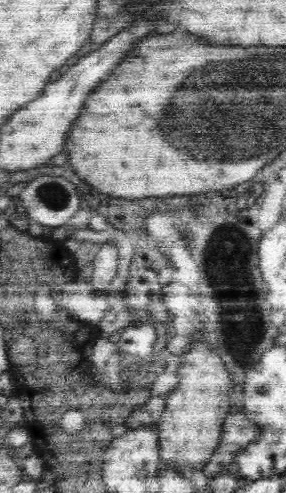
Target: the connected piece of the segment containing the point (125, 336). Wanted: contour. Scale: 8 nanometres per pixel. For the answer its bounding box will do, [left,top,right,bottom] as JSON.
[117,321,158,361]

